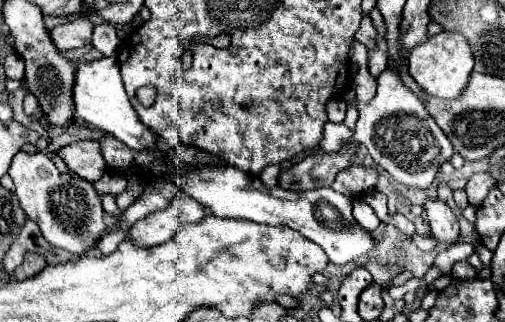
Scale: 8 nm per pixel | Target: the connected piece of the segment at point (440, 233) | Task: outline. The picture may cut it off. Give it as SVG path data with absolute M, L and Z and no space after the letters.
M426 199L424 211L430 221L432 237L436 237L440 243L452 243L458 241L458 219L452 213L452 209L440 201L440 199Z

